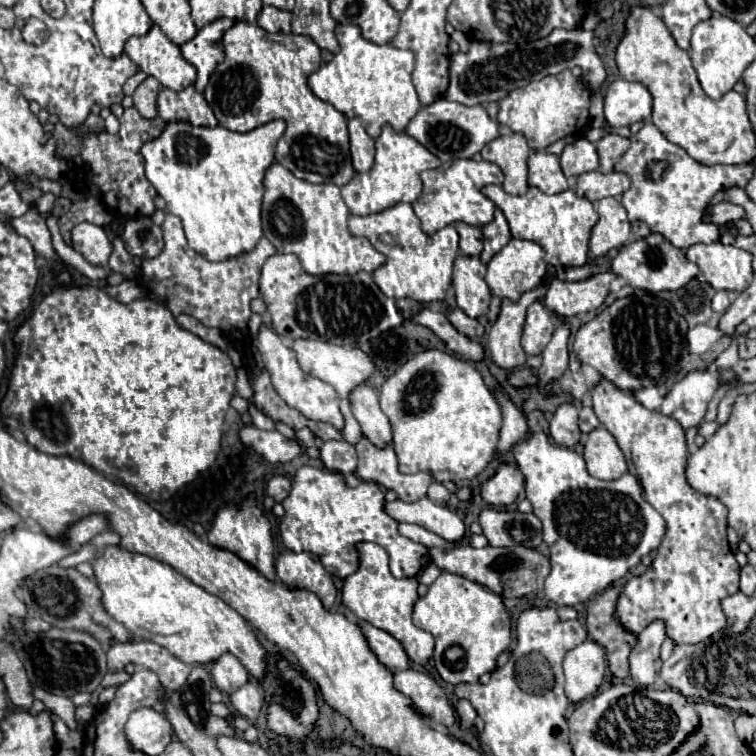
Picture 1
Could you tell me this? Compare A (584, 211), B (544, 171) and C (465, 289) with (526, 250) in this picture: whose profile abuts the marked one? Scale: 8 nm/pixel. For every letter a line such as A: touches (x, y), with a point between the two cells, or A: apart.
A: touches (536, 243)
B: apart
C: touches (486, 282)

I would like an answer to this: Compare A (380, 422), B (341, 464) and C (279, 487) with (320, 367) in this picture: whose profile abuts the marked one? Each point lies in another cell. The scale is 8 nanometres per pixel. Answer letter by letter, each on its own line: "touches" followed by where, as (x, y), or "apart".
A: touches (350, 407)
B: touches (348, 441)
C: apart

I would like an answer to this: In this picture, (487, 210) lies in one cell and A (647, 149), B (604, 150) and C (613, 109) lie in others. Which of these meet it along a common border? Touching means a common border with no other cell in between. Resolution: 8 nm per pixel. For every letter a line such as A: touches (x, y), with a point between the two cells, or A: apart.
A: apart
B: apart
C: apart

